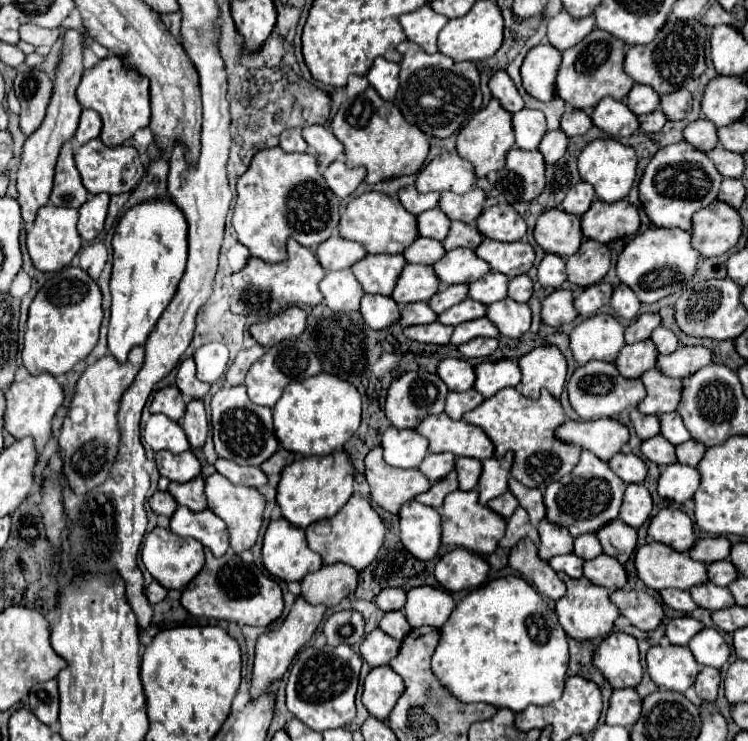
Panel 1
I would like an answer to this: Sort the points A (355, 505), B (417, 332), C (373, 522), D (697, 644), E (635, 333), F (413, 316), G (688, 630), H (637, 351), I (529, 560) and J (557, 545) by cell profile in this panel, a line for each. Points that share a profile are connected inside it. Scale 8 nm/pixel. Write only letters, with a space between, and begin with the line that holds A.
A C
B
D
E
F
G
H
I
J

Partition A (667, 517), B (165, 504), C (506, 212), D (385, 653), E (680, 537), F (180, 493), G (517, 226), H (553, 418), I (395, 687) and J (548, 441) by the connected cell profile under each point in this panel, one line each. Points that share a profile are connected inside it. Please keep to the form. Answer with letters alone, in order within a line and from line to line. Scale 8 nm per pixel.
A E
B
C G
D
F
H J
I

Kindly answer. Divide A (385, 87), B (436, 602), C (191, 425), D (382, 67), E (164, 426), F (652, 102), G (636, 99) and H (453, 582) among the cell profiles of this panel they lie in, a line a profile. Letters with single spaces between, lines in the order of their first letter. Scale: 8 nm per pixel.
A D
B
C
E
F G
H

